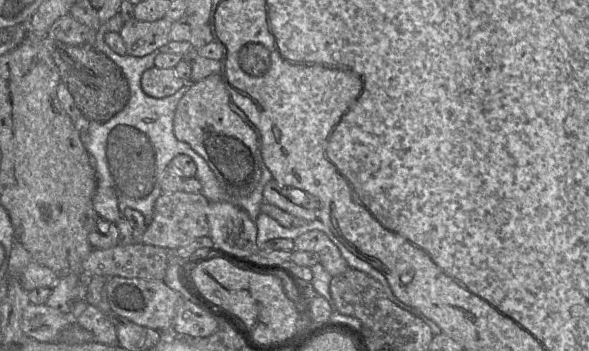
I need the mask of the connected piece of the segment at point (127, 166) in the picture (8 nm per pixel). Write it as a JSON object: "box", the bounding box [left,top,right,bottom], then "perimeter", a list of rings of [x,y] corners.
{"box":[80,24,442,335],"perimeter":[[[102,24],[96,34],[95,48],[108,56],[123,71],[129,85],[130,98],[126,107],[116,114],[106,123],[99,123],[89,120],[88,130],[80,133],[82,141],[89,153],[97,173],[97,181],[104,183],[118,199],[121,207],[129,207],[142,213],[148,225],[154,214],[154,207],[157,199],[163,194],[161,189],[161,179],[163,173],[171,161],[177,155],[187,155],[192,158],[196,167],[196,178],[201,183],[201,194],[208,202],[227,202],[243,209],[249,217],[255,221],[257,227],[257,244],[260,245],[274,238],[286,238],[294,240],[298,236],[310,230],[319,230],[327,235],[332,243],[339,249],[342,257],[347,261],[350,268],[362,271],[377,280],[383,287],[387,297],[398,307],[402,308],[420,318],[429,326],[433,335],[442,333],[441,329],[432,320],[427,318],[419,310],[401,302],[392,292],[385,276],[373,268],[370,264],[360,259],[350,252],[332,233],[332,231],[320,220],[305,223],[296,228],[285,228],[276,222],[272,217],[261,212],[261,204],[264,202],[264,186],[272,179],[272,174],[266,167],[261,153],[256,149],[256,156],[261,170],[261,178],[254,191],[245,197],[235,197],[227,192],[218,184],[213,172],[206,161],[196,153],[189,144],[179,141],[174,135],[173,121],[179,101],[189,88],[186,84],[172,96],[156,99],[145,94],[141,87],[141,77],[143,73],[155,67],[154,60],[159,52],[154,52],[144,57],[130,55],[120,56],[114,52],[105,42],[106,24]]]}

